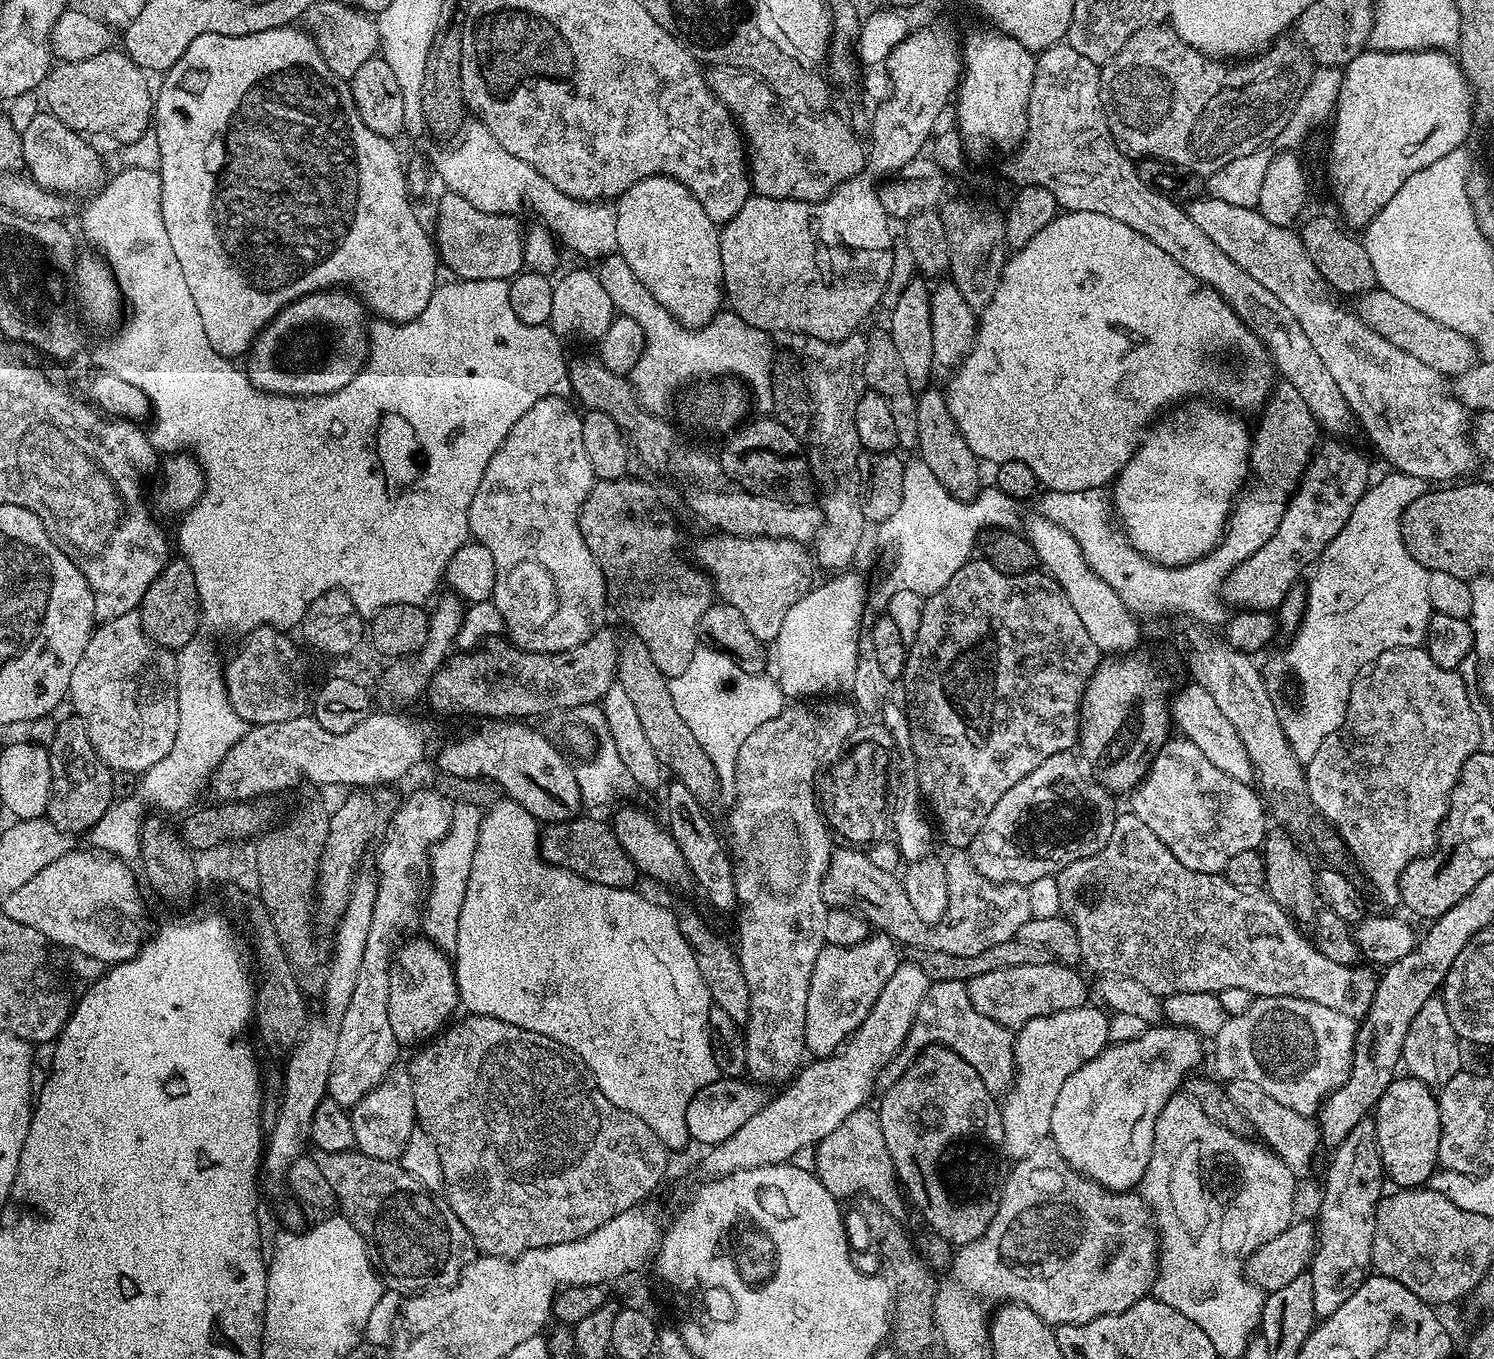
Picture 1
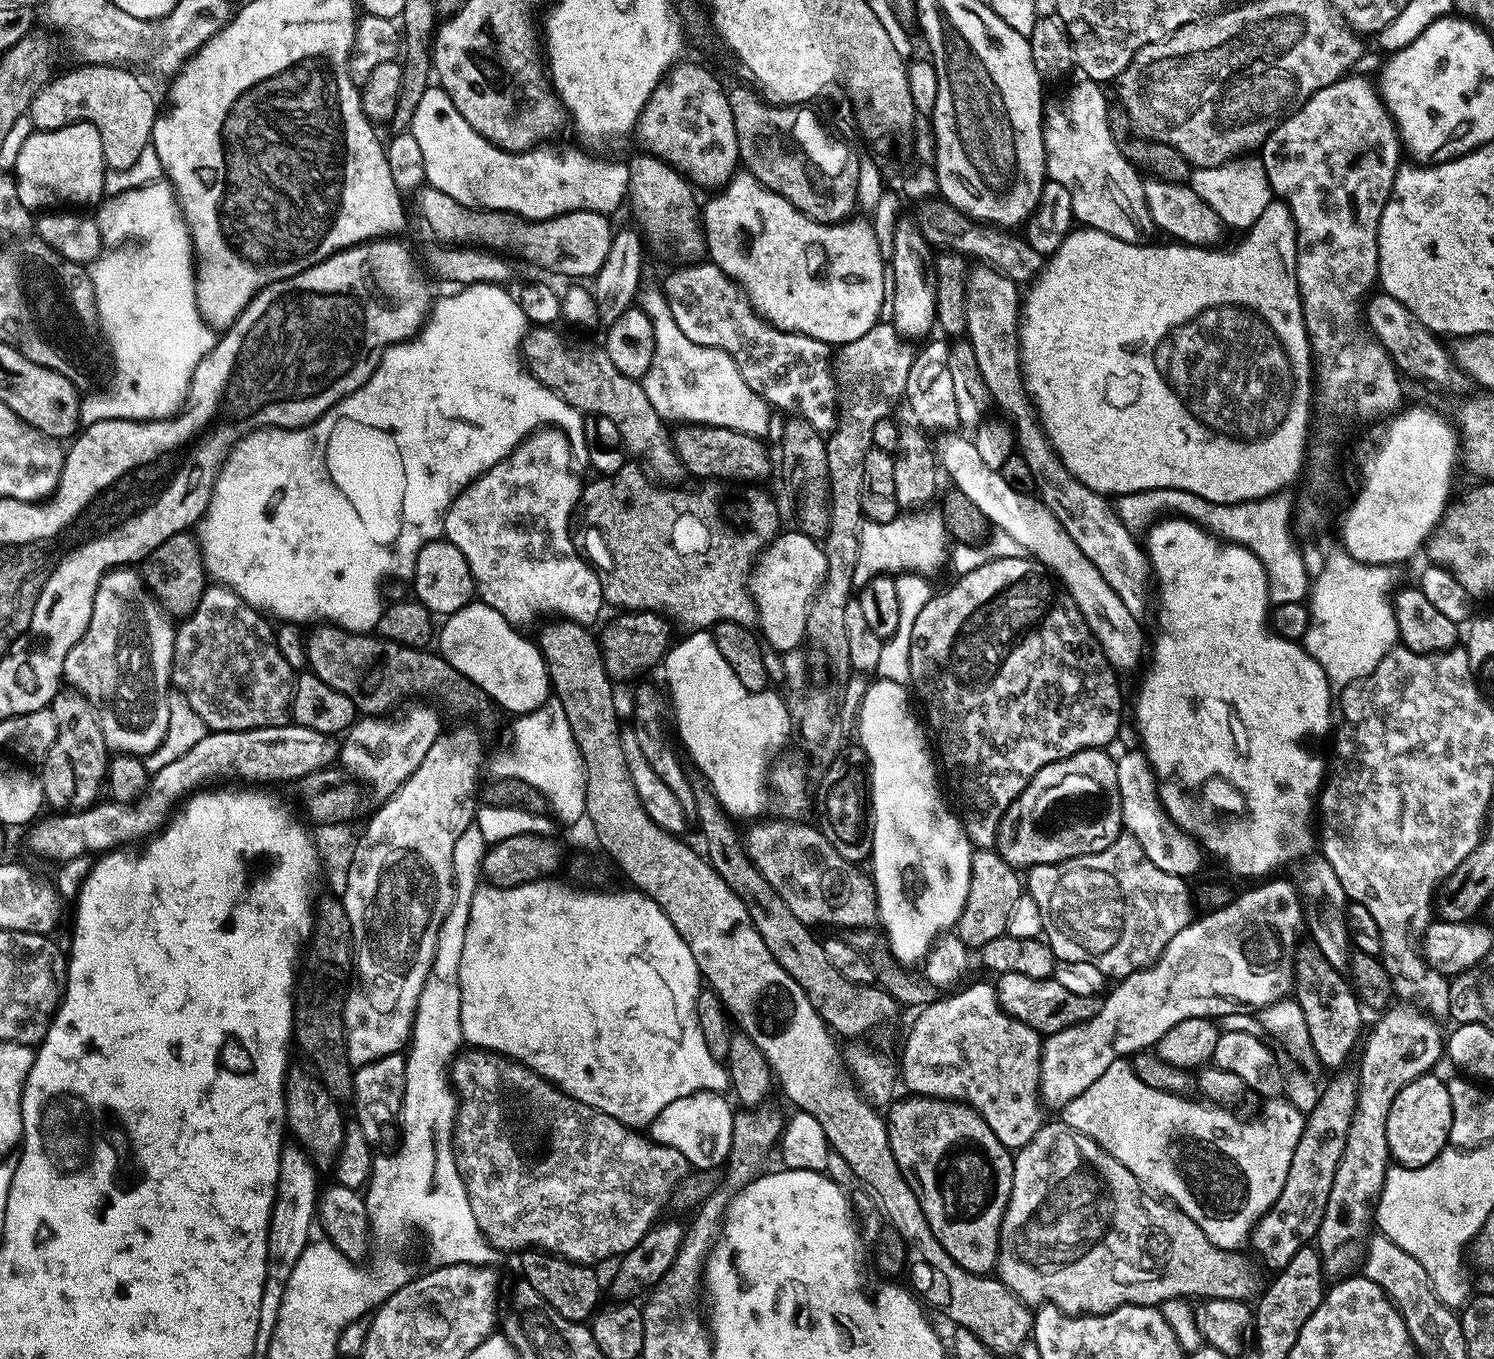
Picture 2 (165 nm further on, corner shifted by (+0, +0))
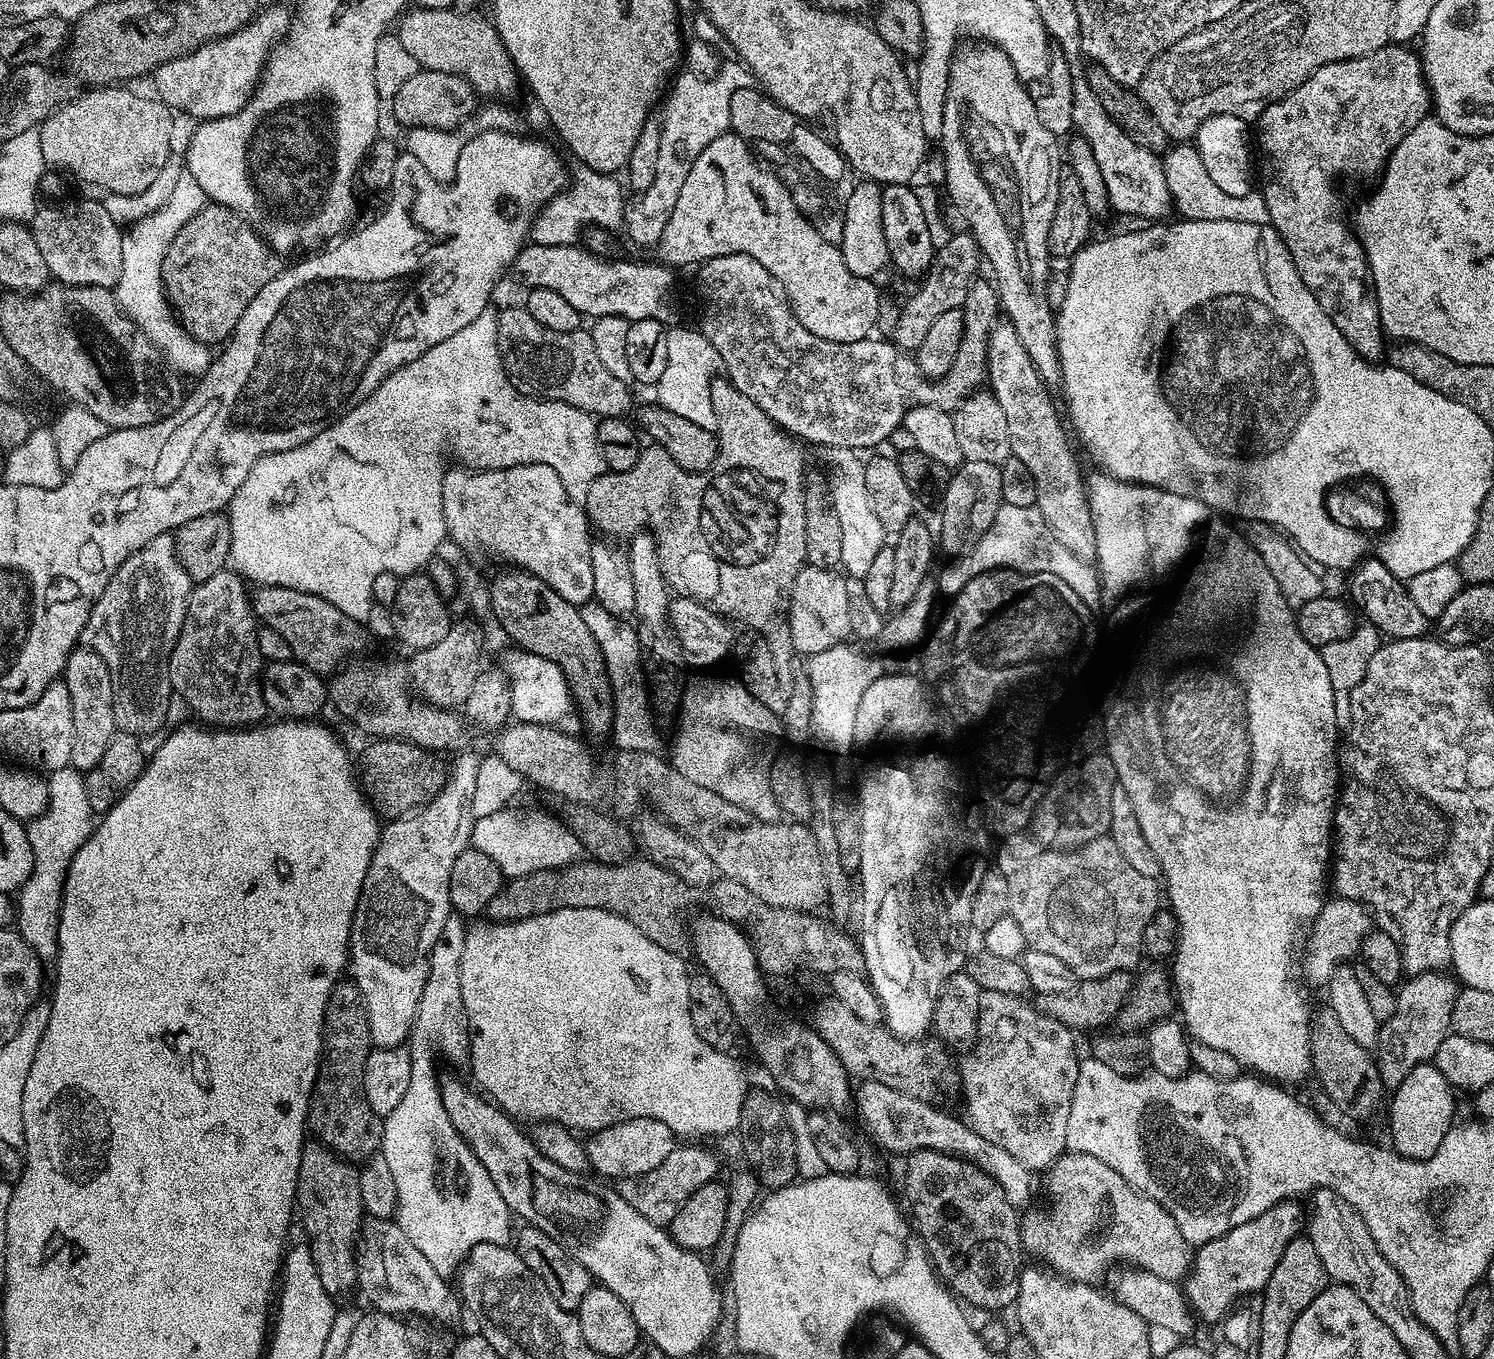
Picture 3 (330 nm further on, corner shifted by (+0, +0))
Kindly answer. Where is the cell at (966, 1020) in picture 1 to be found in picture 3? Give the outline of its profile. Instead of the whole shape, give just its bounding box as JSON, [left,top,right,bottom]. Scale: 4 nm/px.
[959,991,1080,1170]

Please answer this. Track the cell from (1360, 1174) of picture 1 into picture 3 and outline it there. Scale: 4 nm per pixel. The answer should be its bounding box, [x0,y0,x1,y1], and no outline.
[1374,970,1457,1090]

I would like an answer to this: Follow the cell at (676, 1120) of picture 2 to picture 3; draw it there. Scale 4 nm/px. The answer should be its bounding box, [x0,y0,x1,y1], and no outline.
[586,1118,674,1178]

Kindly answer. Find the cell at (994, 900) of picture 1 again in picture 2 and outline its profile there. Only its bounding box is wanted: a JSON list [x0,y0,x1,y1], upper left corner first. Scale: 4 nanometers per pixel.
[955,850,1022,950]

